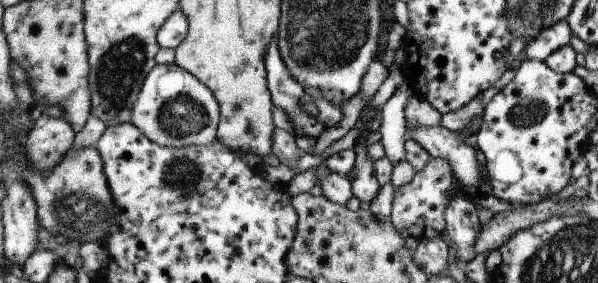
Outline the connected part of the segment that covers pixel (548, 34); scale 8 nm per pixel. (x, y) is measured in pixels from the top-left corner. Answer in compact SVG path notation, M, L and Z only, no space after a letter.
M567 19L541 31L536 39L526 45L526 55L529 60L545 62L555 51L559 51L571 43L573 30Z

